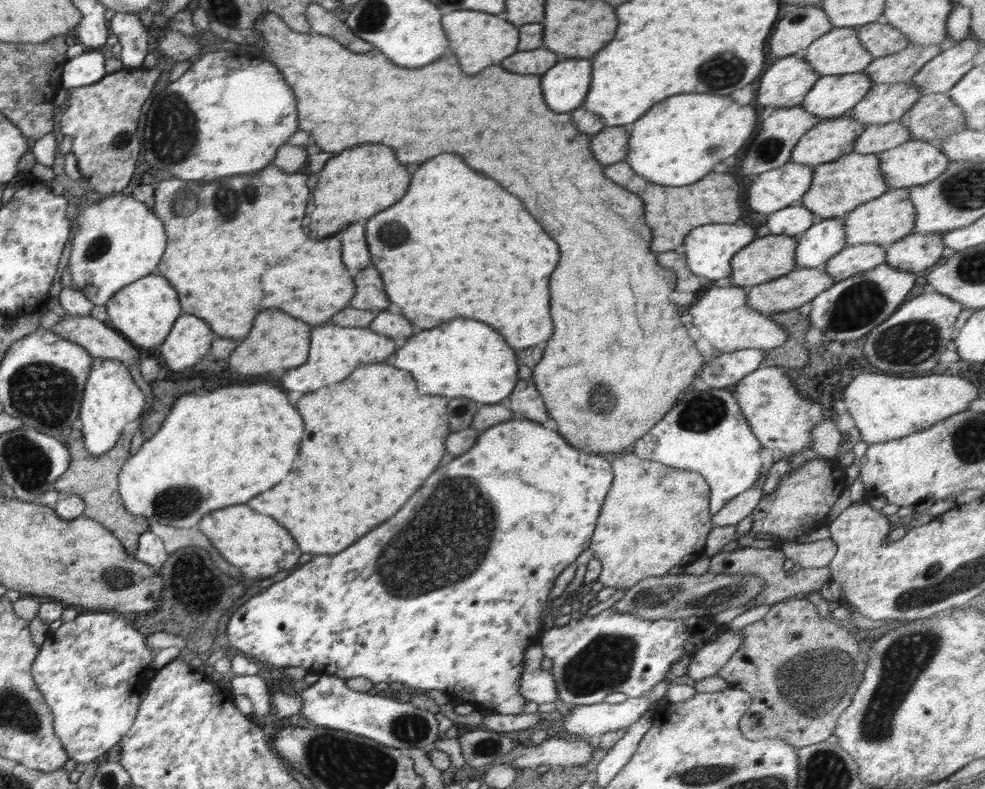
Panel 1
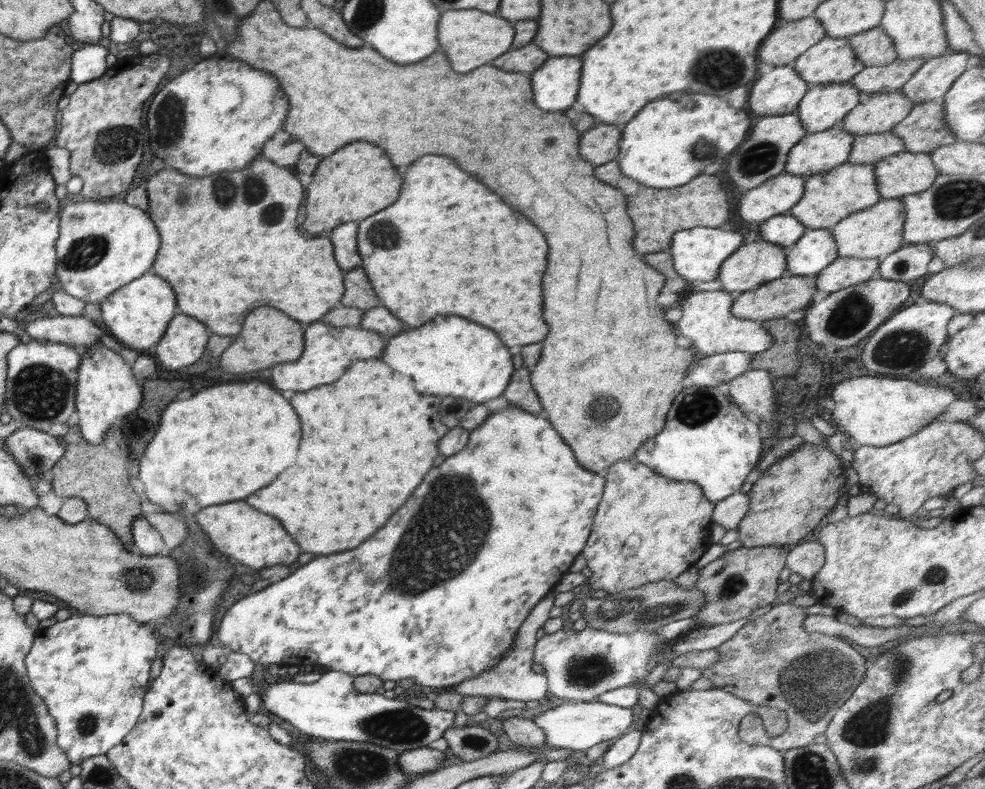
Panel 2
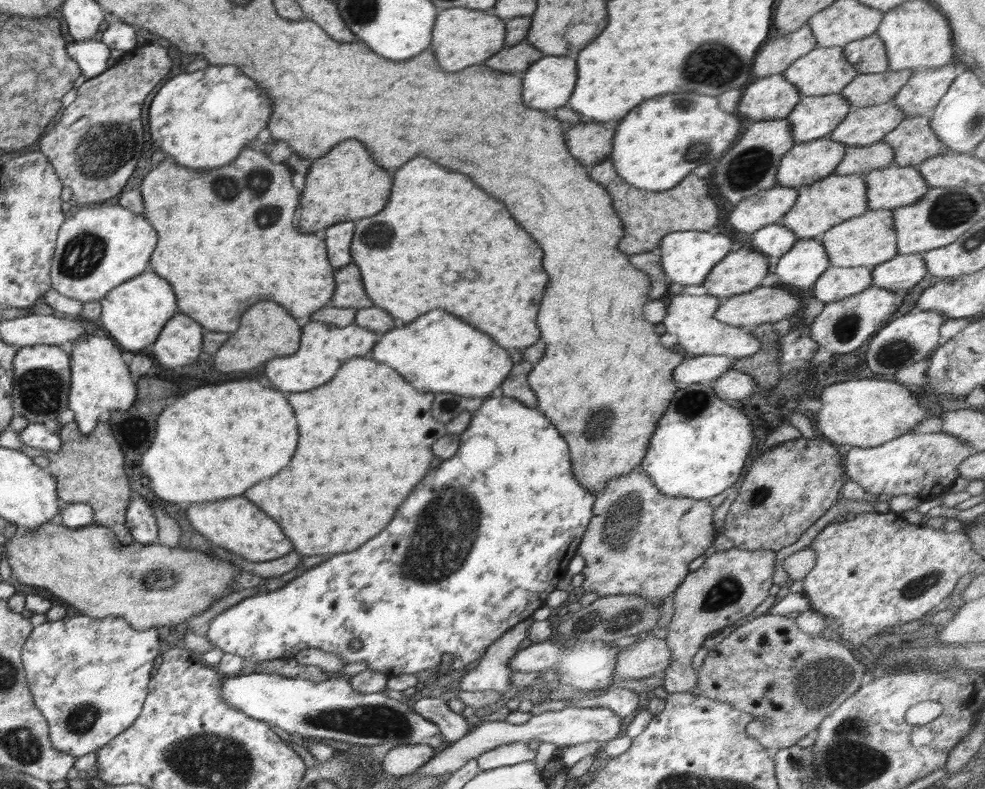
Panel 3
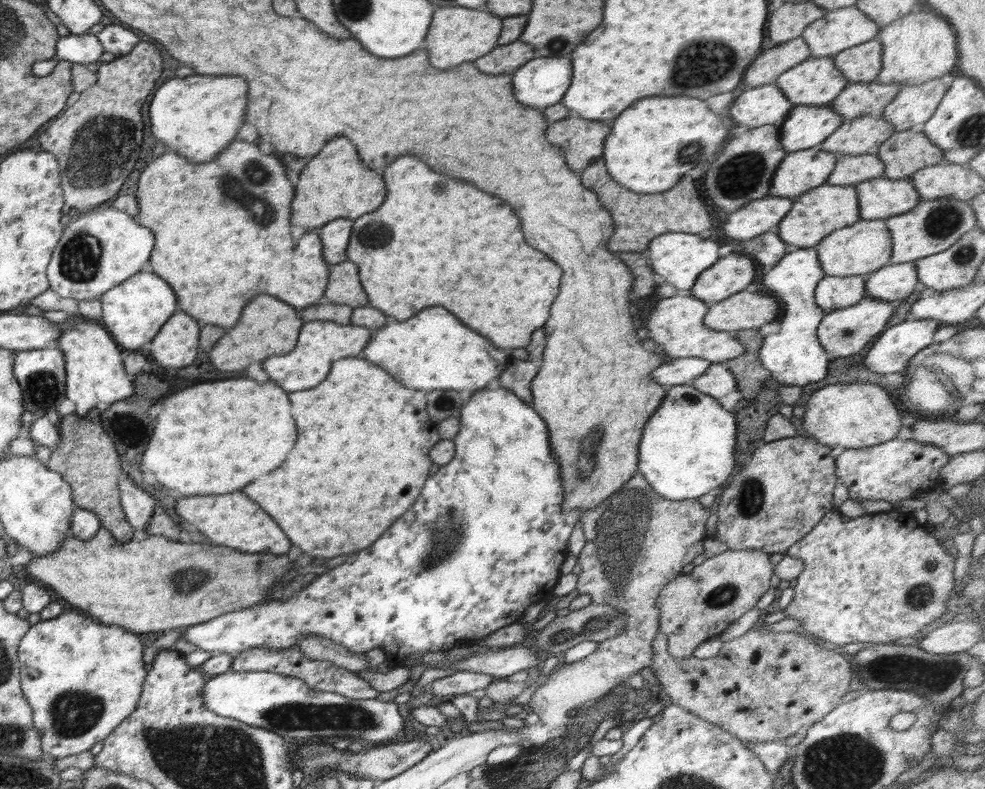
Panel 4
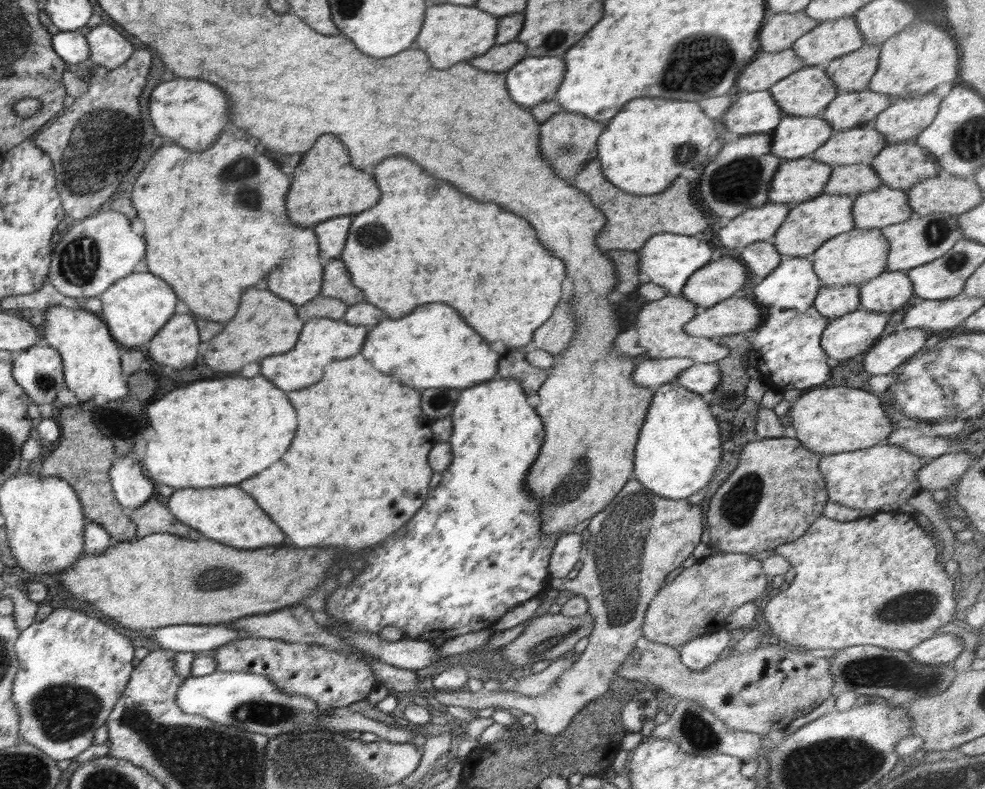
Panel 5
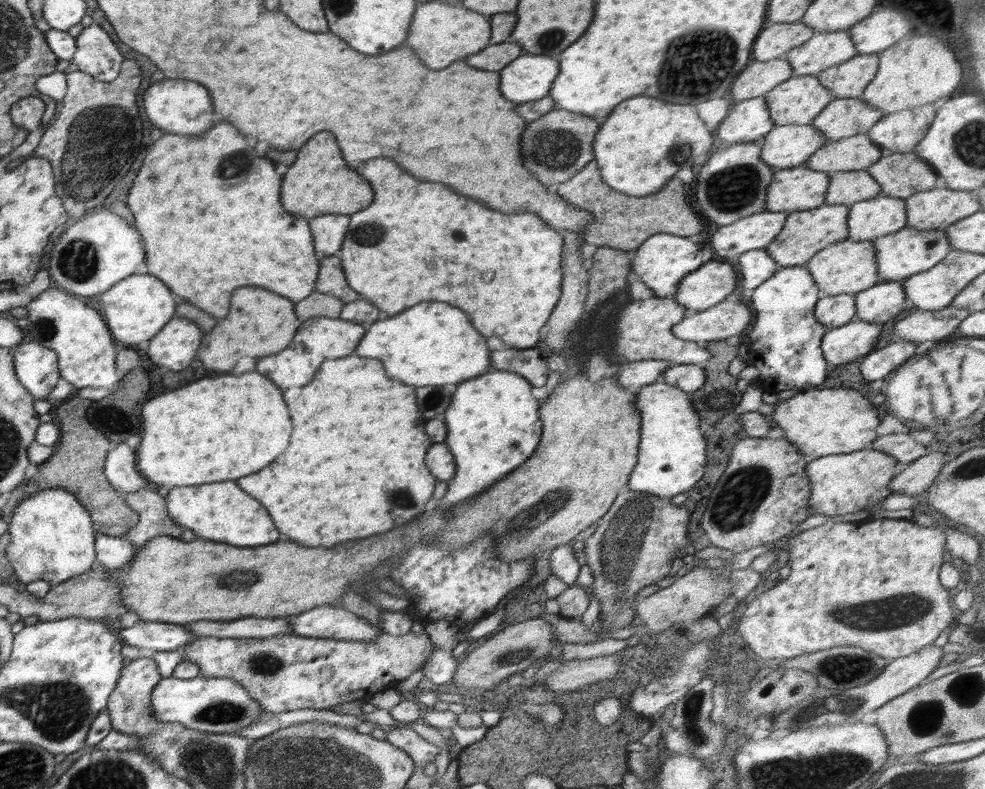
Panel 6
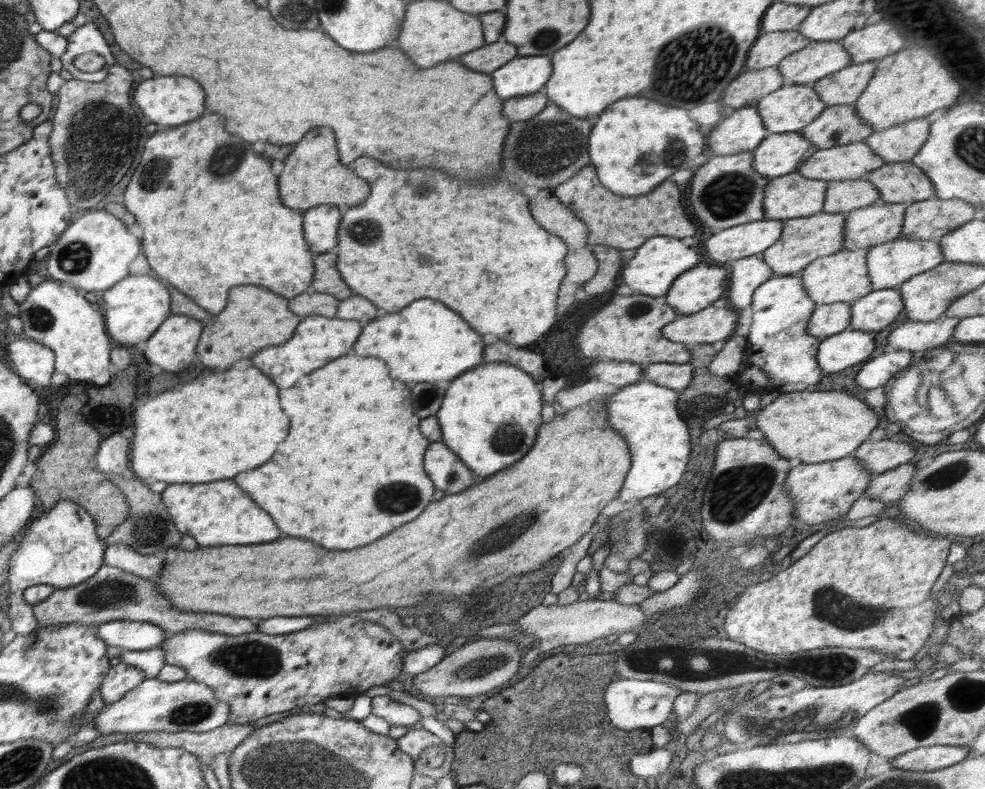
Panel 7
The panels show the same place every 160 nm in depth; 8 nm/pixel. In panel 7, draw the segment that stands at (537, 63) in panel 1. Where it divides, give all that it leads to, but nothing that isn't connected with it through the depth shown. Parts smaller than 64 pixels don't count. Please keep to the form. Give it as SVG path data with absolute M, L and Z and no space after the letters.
M499 38L494 44L482 46L474 52L468 52L460 58L456 58L458 62L462 62L464 66L476 70L476 72L494 72L496 68L500 68L502 64L506 64L508 60L516 58L516 46L508 44L502 38Z

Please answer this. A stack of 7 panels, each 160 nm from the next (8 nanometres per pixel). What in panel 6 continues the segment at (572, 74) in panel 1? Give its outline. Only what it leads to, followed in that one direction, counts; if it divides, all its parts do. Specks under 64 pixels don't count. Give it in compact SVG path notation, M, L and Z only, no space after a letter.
M520 56L500 72L500 92L506 100L528 102L549 94L558 76L558 62L550 56Z

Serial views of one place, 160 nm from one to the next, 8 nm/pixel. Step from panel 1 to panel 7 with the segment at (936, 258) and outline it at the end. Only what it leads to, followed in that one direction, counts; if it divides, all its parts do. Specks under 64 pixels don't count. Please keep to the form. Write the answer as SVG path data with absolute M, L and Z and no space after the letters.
M898 288L873 290L851 304L848 329L878 332L892 324L903 308L904 303Z

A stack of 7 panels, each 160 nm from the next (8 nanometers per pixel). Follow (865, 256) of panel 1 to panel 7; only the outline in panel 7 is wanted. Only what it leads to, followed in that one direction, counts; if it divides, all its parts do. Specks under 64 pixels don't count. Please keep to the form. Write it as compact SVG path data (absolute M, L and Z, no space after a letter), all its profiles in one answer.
M834 302L820 304L813 310L807 324L807 333L812 336L828 338L844 329L848 329L851 319L851 304L848 302Z

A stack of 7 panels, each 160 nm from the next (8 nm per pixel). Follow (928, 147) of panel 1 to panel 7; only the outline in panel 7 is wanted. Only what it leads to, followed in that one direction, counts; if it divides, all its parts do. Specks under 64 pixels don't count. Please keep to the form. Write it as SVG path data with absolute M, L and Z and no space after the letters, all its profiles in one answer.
M881 200L857 208L845 217L843 248L870 248L899 238L906 206Z

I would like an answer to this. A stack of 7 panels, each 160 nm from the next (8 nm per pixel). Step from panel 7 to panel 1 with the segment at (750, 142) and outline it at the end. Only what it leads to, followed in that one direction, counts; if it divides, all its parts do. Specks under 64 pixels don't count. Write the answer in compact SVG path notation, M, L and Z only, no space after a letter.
M801 53L785 56L764 72L754 102L773 109L798 106L820 77Z

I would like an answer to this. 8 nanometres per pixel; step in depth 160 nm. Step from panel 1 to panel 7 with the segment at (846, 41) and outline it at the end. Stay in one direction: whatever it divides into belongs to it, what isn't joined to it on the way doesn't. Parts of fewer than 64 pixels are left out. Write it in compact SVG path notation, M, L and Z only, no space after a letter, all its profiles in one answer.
M811 84L782 85L776 92L761 98L757 111L763 120L766 136L797 132L808 126L826 107Z

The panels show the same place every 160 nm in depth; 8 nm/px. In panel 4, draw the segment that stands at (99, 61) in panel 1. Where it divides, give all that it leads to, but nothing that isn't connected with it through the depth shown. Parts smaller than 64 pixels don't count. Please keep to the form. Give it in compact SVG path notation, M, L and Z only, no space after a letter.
M68 34L58 42L58 58L70 60L73 63L90 64L99 61L100 55L105 52L97 38L90 34Z

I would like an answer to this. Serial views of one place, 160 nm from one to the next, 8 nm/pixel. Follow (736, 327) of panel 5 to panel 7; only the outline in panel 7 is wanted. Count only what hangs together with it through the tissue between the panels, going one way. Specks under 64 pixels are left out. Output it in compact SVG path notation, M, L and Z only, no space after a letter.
M713 305L691 315L678 316L662 328L664 338L685 346L712 345L717 340L728 340L734 334L740 312L736 309Z

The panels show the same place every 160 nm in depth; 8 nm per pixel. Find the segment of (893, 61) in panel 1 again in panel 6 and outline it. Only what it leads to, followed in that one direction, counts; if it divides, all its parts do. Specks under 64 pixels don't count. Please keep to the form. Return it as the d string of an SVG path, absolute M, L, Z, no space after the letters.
M838 98L830 101L811 125L830 141L842 140L867 132L885 114L861 98Z

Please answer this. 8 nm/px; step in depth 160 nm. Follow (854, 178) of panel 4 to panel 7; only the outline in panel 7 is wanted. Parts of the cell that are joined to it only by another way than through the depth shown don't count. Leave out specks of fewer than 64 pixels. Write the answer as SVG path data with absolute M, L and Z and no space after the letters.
M863 177L857 178L856 180L830 180L827 183L825 201L822 211L828 214L836 214L839 212L846 217L848 216L849 212L852 212L857 208L874 204L879 200L878 189Z

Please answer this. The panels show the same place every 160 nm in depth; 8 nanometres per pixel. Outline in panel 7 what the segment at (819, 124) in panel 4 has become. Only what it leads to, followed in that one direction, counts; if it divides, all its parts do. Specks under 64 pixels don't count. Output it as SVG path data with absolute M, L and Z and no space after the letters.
M800 131L772 134L753 150L752 168L769 179L789 175L818 150Z

